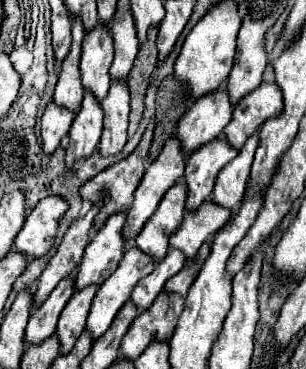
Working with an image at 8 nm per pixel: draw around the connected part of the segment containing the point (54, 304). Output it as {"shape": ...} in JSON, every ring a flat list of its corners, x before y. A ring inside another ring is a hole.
{"shape":[[71,274,71,278,61,280,61,284,57,284,57,288,49,294,49,298,37,310,31,312,31,318,25,330,27,344,41,344,43,340,55,334,59,314,63,312,73,292,75,290,73,290,73,274]]}

